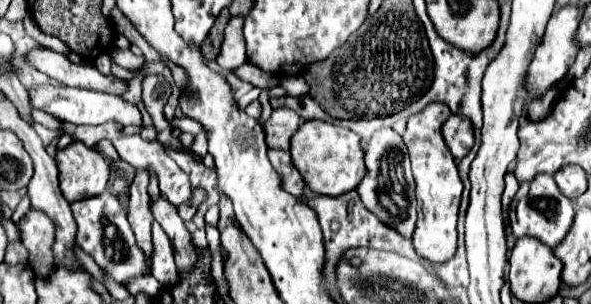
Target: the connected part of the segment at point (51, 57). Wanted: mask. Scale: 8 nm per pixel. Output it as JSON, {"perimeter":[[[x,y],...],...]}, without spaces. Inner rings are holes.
{"perimeter":[[[36,47],[24,55],[24,61],[38,69],[40,73],[68,85],[68,87],[82,87],[92,91],[104,91],[112,95],[120,95],[126,91],[126,83],[112,77],[98,73],[92,65],[74,65],[68,61],[66,55],[56,53],[46,47]]]}

